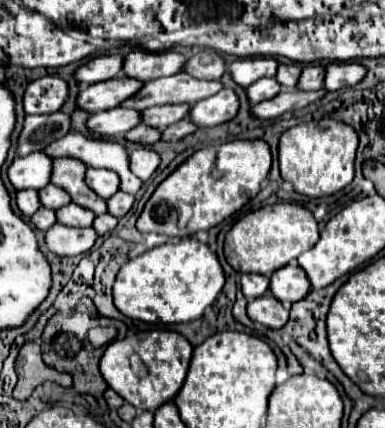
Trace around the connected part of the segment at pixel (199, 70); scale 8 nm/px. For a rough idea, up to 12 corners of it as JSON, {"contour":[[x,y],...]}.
{"contour":[[215,50],[189,58],[185,72],[219,80],[225,60]]}

